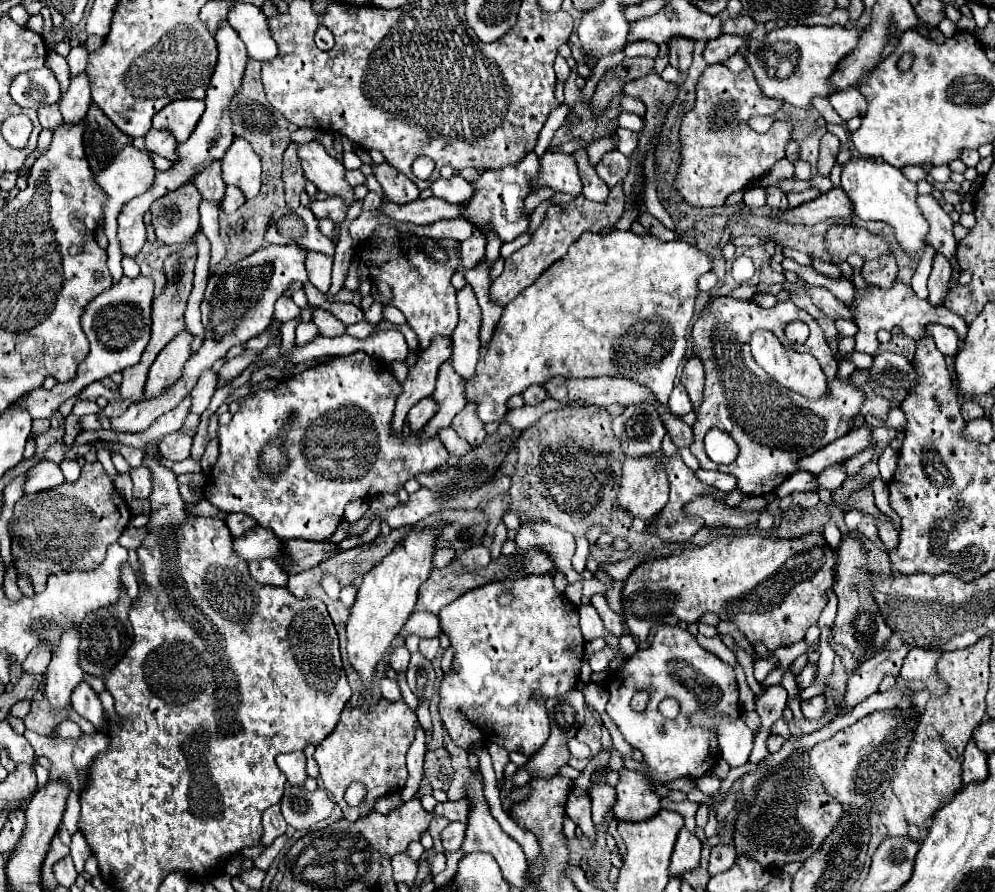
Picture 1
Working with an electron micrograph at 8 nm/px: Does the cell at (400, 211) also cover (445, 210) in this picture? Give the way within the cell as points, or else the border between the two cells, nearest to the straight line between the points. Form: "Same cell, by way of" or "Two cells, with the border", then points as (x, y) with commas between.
Same cell, by way of (423, 216)

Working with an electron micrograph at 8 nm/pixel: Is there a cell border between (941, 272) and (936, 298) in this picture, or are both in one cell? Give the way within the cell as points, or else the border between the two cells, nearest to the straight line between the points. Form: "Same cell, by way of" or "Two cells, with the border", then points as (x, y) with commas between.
Same cell, by way of (936, 284)

